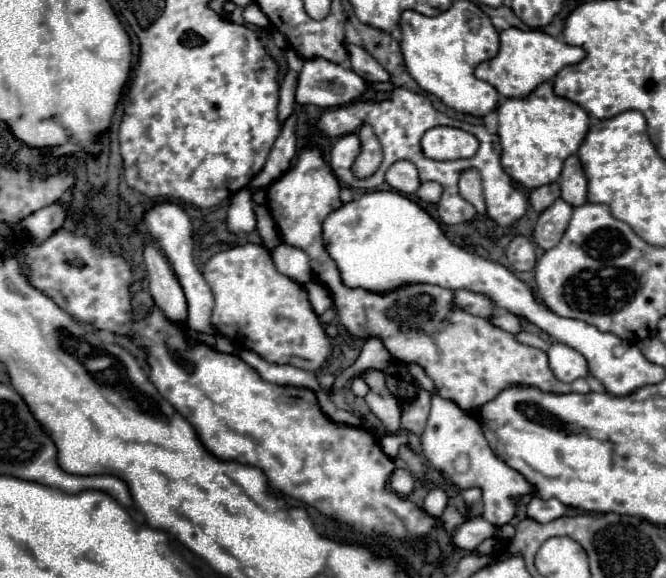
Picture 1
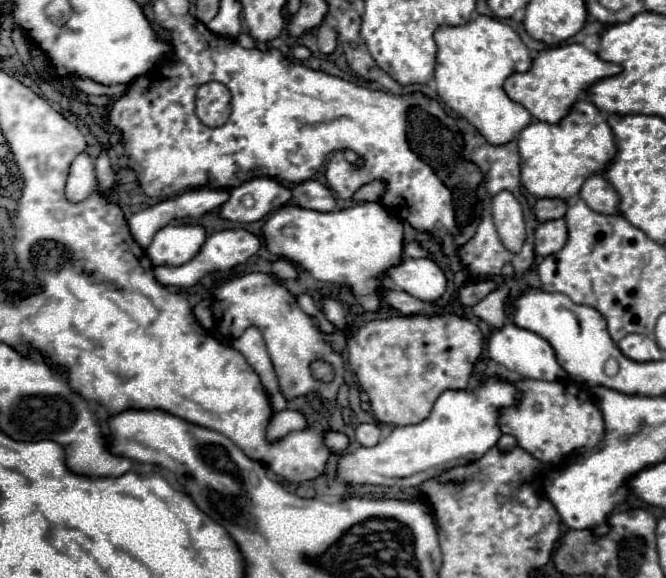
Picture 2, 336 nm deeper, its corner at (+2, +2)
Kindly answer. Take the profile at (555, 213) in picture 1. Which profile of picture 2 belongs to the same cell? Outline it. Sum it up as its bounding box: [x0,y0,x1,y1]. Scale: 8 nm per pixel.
[535,220,567,256]

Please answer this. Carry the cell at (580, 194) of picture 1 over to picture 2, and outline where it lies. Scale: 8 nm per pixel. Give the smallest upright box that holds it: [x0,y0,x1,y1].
[579,174,619,214]

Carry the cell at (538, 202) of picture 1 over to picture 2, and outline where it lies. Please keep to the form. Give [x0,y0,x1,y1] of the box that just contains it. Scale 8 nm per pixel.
[533,198,567,222]

